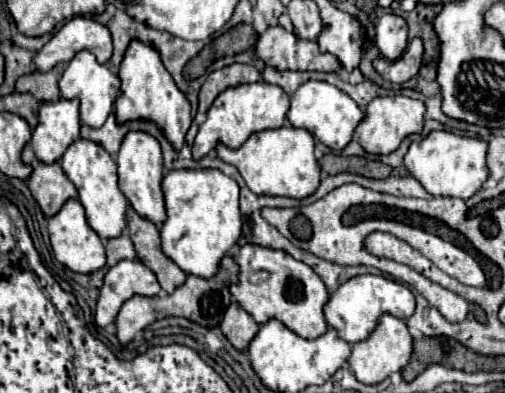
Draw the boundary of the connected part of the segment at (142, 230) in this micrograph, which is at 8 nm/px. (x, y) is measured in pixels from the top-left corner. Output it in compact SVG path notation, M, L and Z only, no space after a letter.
M131 207L127 209L127 227L137 257L157 275L163 291L173 293L177 287L181 287L187 275L161 251L159 229L151 221L141 219Z

